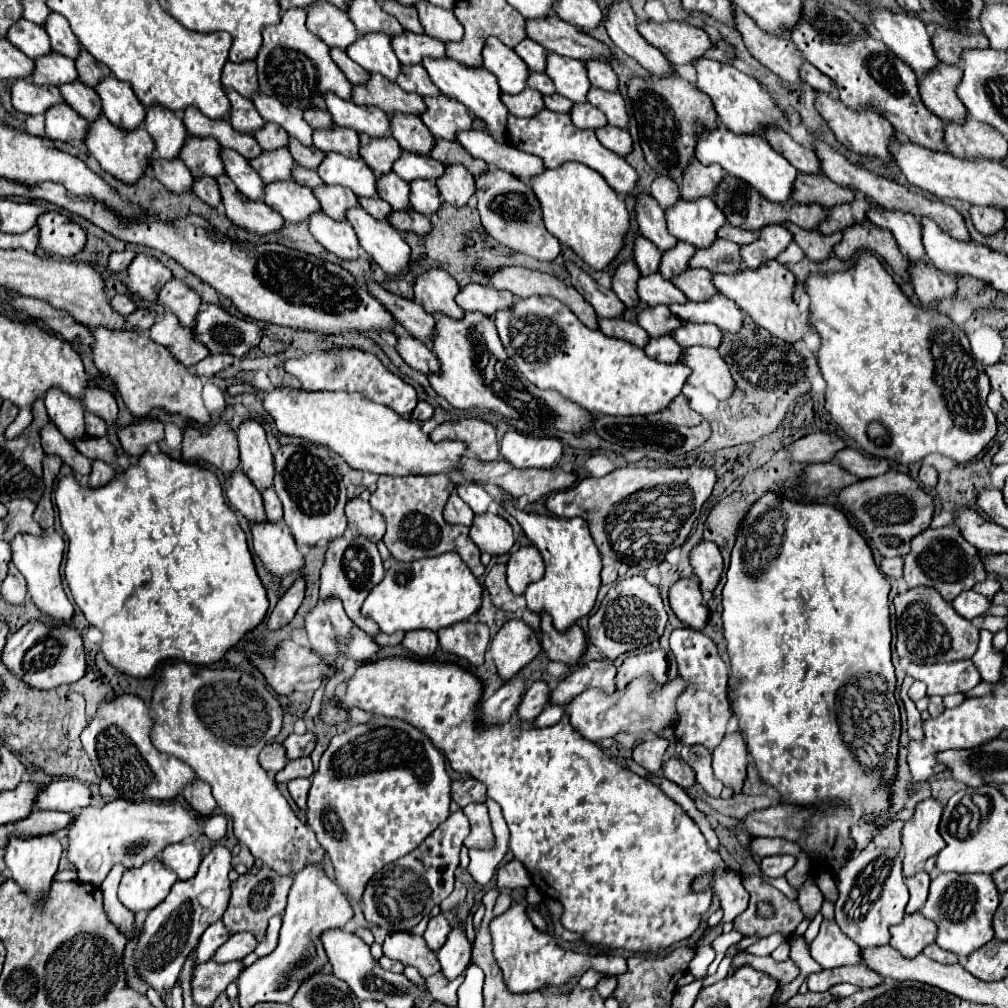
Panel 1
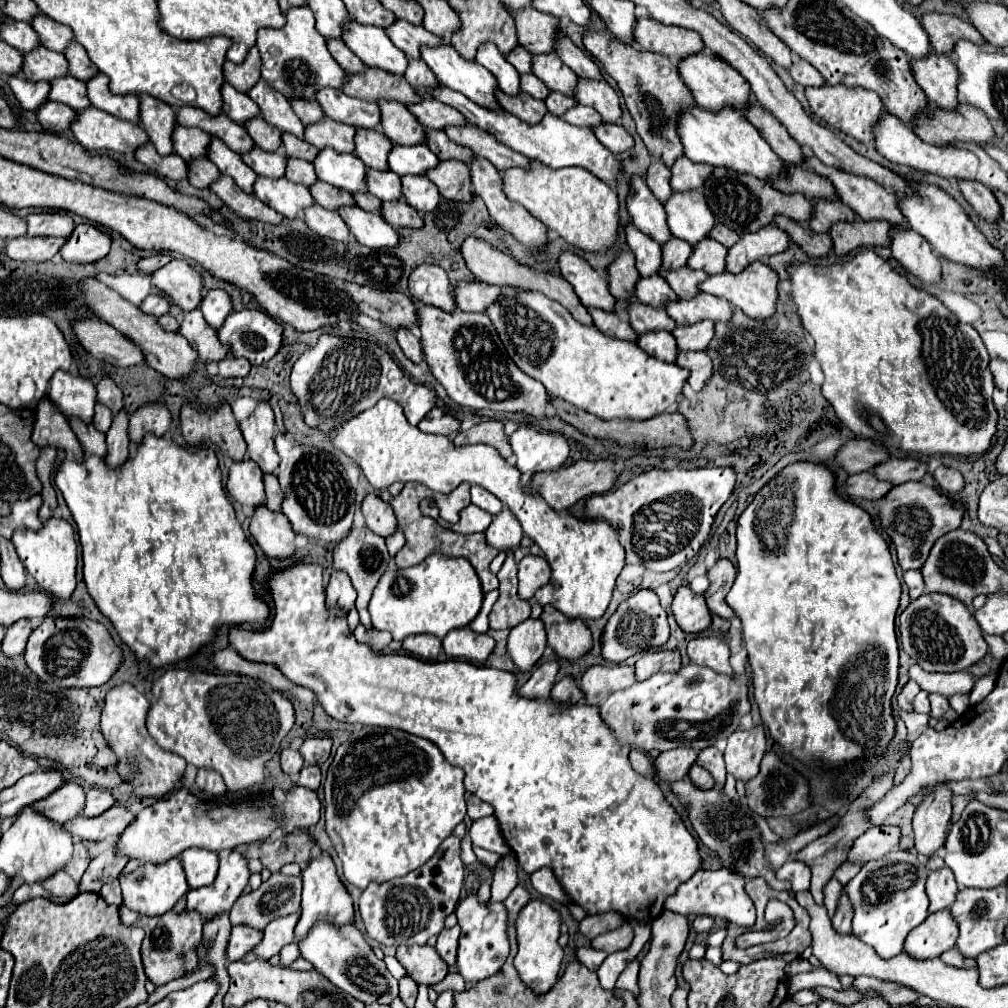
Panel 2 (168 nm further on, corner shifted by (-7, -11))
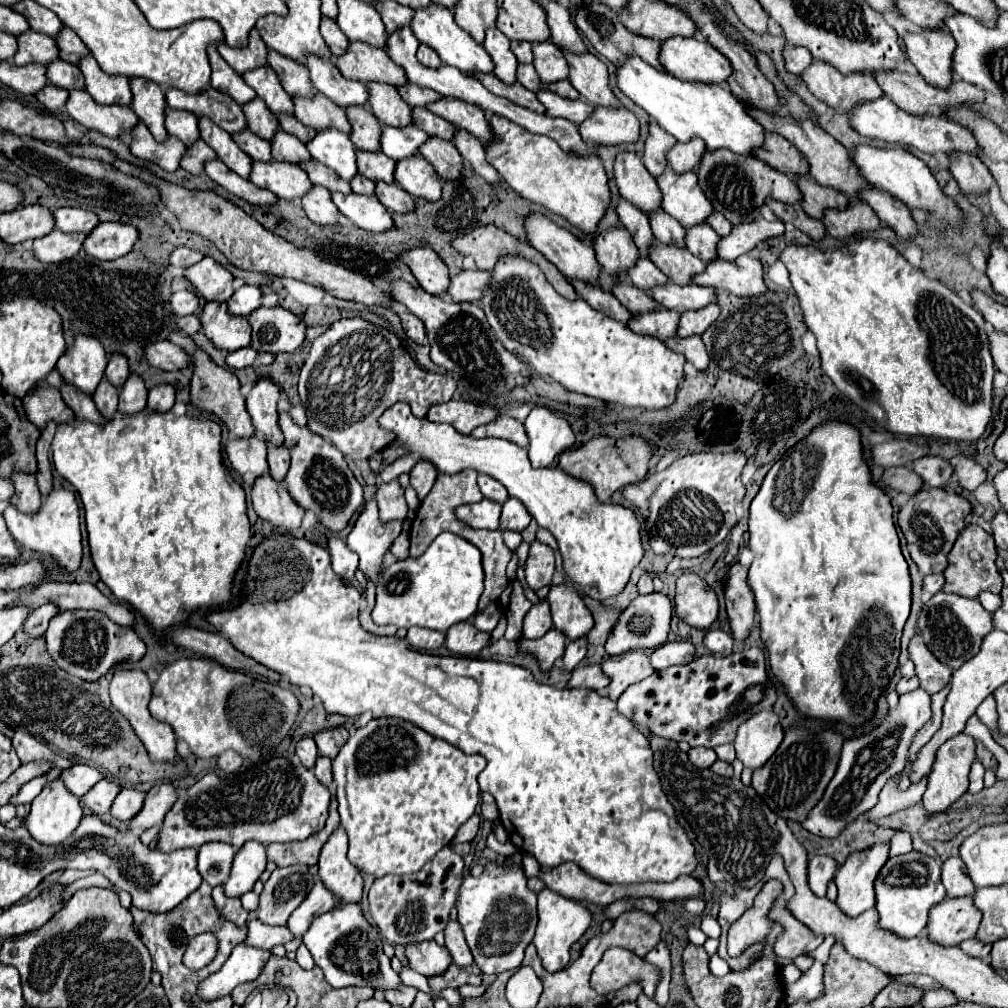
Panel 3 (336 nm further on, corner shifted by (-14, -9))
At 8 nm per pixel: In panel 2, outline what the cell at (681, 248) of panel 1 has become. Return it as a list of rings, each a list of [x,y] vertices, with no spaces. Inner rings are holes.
[[[673,236],[663,246],[663,270],[679,270],[679,268],[687,266],[687,260],[691,254],[693,254],[693,246],[689,246]]]

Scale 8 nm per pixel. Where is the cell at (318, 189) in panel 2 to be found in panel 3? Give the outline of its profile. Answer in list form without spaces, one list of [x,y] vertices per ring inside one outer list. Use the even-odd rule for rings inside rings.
[[[300,162],[300,168],[308,174],[312,184],[320,184],[324,188],[328,188],[330,192],[344,192],[350,194],[350,184],[346,180],[342,180],[334,170],[330,170],[328,166],[320,164],[320,162]]]

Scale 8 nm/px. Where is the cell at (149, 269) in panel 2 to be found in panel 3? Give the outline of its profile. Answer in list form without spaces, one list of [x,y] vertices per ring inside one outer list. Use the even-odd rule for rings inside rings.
[[[176,248],[170,256],[172,266],[192,266],[198,264],[206,254],[196,250],[196,248]]]

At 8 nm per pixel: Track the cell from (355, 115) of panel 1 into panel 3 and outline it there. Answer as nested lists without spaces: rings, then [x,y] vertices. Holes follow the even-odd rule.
[[[308,54],[306,66],[310,70],[312,86],[322,94],[326,94],[340,108],[368,102],[366,86],[362,82],[344,78],[340,70],[336,70],[336,64],[332,60]]]

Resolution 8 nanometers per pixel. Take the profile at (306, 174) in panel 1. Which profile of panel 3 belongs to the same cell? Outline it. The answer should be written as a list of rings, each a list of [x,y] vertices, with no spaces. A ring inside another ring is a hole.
[[[276,130],[276,136],[270,140],[270,144],[272,144],[272,160],[292,162],[292,164],[312,160],[312,156],[306,150],[306,144],[284,130]]]

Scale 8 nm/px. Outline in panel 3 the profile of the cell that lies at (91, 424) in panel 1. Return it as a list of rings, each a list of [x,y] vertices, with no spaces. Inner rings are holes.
[[[106,378],[98,384],[98,388],[92,394],[92,400],[96,402],[96,408],[100,410],[100,414],[104,418],[112,418],[112,414],[118,408],[118,388],[114,384],[110,384]]]

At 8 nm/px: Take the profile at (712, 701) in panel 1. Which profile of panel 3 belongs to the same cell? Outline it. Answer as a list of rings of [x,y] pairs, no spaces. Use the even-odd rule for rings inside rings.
[[[708,630],[706,636],[704,636],[704,644],[716,656],[726,656],[726,654],[732,654],[734,640],[724,630]]]

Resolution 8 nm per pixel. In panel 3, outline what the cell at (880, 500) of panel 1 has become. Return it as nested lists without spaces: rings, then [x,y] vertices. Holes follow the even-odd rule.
[[[922,488],[898,512],[898,524],[906,536],[908,552],[918,570],[926,574],[944,572],[948,566],[948,552],[964,528],[964,518],[970,514],[970,502],[958,494],[948,494],[942,488]]]

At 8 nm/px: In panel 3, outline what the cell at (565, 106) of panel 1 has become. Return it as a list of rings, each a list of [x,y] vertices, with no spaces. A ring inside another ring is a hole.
[[[560,80],[560,82],[554,82],[554,84],[548,84],[546,86],[548,90],[552,90],[552,92],[556,92],[556,94],[560,94],[560,96],[566,96],[566,98],[570,98],[570,100],[576,100],[576,98],[580,98],[580,94],[576,92],[576,88],[570,84],[570,80]]]

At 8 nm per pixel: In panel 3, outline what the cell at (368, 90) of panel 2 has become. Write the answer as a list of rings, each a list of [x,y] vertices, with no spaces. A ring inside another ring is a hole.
[[[350,42],[348,50],[336,58],[338,70],[344,78],[360,80],[360,82],[386,82],[392,86],[406,84],[406,74],[400,66],[396,66],[382,48],[376,48],[366,42]]]

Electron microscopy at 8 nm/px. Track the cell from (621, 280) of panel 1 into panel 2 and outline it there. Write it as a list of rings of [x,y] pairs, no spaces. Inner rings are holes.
[[[625,250],[611,266],[609,266],[609,292],[617,300],[629,300],[639,282],[639,272],[635,268],[635,256],[631,250]]]

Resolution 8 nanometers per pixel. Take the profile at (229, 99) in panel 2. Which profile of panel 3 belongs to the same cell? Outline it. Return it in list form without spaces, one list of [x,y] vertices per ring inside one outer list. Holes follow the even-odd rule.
[[[212,44],[208,46],[208,60],[210,60],[210,68],[212,68],[212,76],[210,76],[210,86],[230,94],[240,106],[244,102],[250,102],[252,98],[256,98],[256,92],[242,80],[242,76],[232,70],[226,60],[218,54],[218,48]]]

